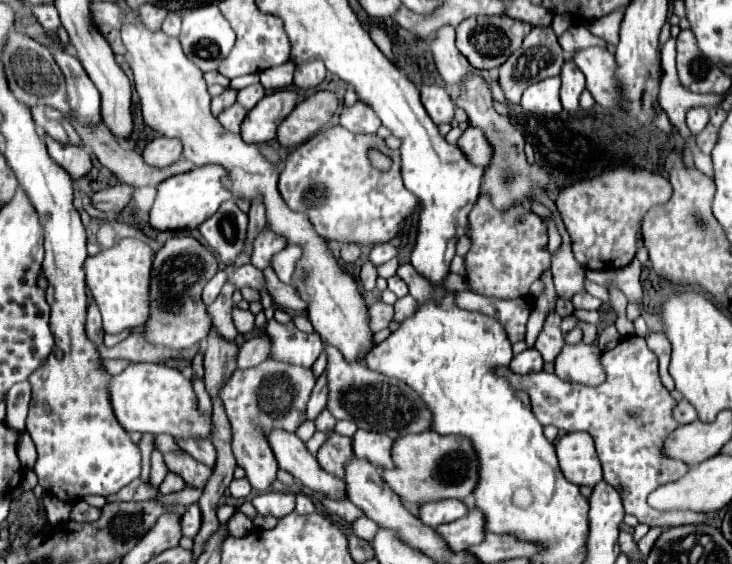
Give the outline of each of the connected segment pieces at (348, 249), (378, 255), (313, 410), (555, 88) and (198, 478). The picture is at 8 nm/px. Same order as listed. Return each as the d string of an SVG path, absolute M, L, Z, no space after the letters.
M348 243L348 245L342 245L342 249L340 249L340 259L344 261L344 263L354 263L358 257L360 257L360 247L358 245L354 245L354 243Z
M382 243L382 245L374 245L372 251L370 251L370 261L380 265L380 263L386 263L390 259L394 259L398 255L398 249L392 245L392 243Z
M326 371L318 377L316 387L312 391L312 399L308 401L308 419L316 419L320 415L320 411L326 407L328 401L328 385L326 385Z
M560 77L544 79L540 83L530 85L524 95L522 95L522 109L526 113L534 115L544 115L544 113L560 113L562 103L560 103Z
M166 453L164 461L166 461L166 467L170 471L174 471L176 475L180 475L186 481L188 487L204 487L206 481L210 479L210 475L212 475L210 467L204 467L202 463L188 457L186 453L184 455Z

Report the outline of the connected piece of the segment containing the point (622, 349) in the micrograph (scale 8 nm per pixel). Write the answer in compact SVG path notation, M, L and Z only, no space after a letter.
M632 335L632 337L622 339L616 345L616 349L606 351L602 355L602 363L604 363L604 371L608 377L598 387L568 383L568 381L562 381L558 375L550 375L546 371L540 371L536 375L516 375L508 367L500 367L500 369L496 369L496 373L500 377L504 377L514 389L528 393L532 413L544 427L554 425L562 433L584 431L584 433L592 435L596 449L598 449L598 459L604 469L604 481L610 483L612 487L616 487L616 491L622 497L626 513L634 515L640 523L646 523L648 527L662 527L662 529L674 527L674 525L702 523L704 521L702 513L694 513L694 511L664 511L662 513L662 511L648 507L648 503L646 503L646 497L648 497L648 493L652 493L652 489L656 489L658 485L662 485L666 481L676 481L688 471L688 465L672 461L672 459L664 457L664 453L662 453L664 439L678 427L678 423L672 419L672 409L676 407L676 401L668 393L668 389L662 385L660 375L658 375L658 357L646 347L646 341L642 337Z

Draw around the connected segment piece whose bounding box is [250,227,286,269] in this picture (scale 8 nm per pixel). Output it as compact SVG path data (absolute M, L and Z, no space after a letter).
M268 227L256 237L256 243L254 243L254 253L252 253L252 259L250 263L254 263L258 269L266 269L270 267L270 257L274 253L278 253L280 249L284 249L284 239L278 237L276 233L272 233Z

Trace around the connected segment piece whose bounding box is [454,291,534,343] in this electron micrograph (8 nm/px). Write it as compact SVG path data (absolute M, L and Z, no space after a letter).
M458 291L454 295L454 301L458 307L466 311L478 311L482 315L496 319L504 327L510 343L522 341L526 337L526 321L534 307L534 301L530 297L508 301L508 299L488 299L472 291Z

